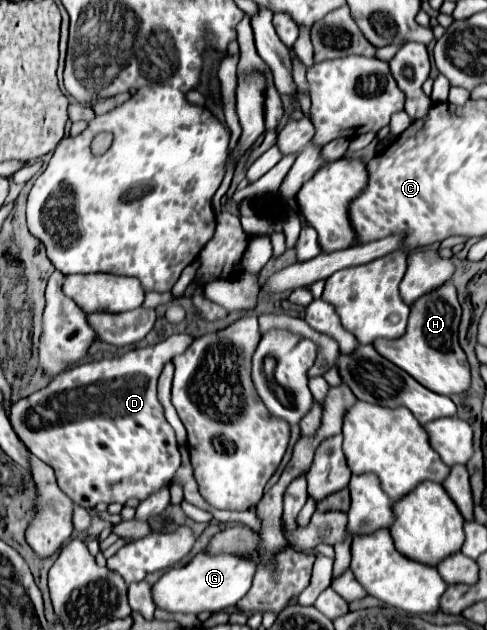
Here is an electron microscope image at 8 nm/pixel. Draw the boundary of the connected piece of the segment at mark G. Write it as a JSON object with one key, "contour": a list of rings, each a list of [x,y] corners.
{"contour":[[[196,554],[186,566],[178,566],[178,568],[170,568],[168,572],[164,572],[154,584],[152,584],[152,600],[156,608],[162,608],[166,612],[182,612],[182,614],[200,614],[204,610],[208,612],[220,612],[226,608],[236,606],[236,602],[250,590],[252,586],[252,578],[254,578],[256,566],[248,560],[242,560],[238,556],[232,554],[218,554],[218,556],[204,556],[204,554]]]}

